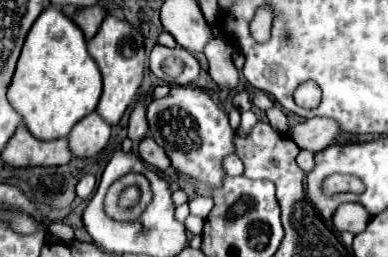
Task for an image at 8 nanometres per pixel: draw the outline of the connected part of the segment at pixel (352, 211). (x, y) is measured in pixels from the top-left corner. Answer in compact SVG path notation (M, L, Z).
M355 202L341 204L333 214L335 228L337 230L351 230L353 234L359 234L361 230L365 230L369 220L371 220L371 214L367 212L367 208L361 204L355 204Z

